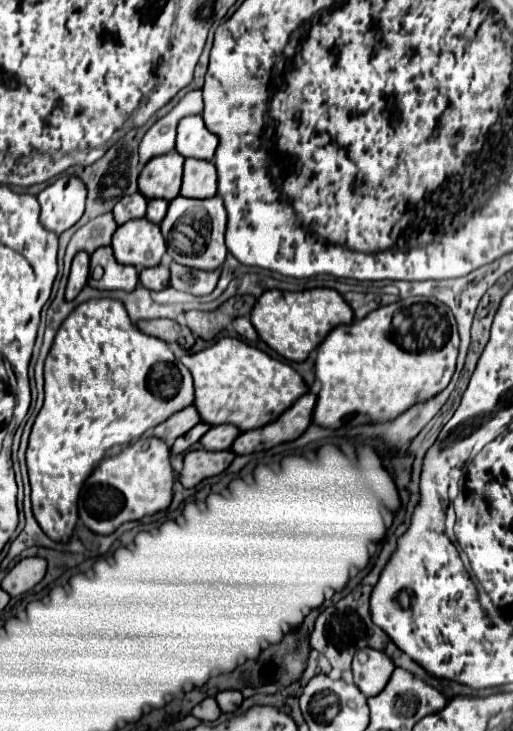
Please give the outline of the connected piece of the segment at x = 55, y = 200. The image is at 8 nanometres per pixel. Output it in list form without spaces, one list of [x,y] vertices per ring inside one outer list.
[[[59,178],[47,186],[39,196],[41,204],[41,224],[45,230],[57,236],[71,228],[83,214],[87,190],[77,178]]]

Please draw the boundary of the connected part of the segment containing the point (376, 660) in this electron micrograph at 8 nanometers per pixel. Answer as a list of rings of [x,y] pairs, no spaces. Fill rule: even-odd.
[[[363,648],[353,658],[353,676],[355,686],[369,698],[377,696],[385,684],[391,678],[391,672],[395,670],[393,662],[379,650]]]

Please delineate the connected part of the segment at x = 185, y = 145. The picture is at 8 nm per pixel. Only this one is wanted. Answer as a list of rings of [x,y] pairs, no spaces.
[[[187,116],[179,122],[177,128],[177,146],[175,150],[185,158],[199,158],[199,160],[211,160],[217,148],[217,136],[207,130],[203,118]]]

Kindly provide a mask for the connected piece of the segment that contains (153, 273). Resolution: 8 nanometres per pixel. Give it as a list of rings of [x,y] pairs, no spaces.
[[[159,264],[155,268],[143,268],[139,272],[139,282],[149,290],[163,290],[169,282],[169,268],[165,264]]]

